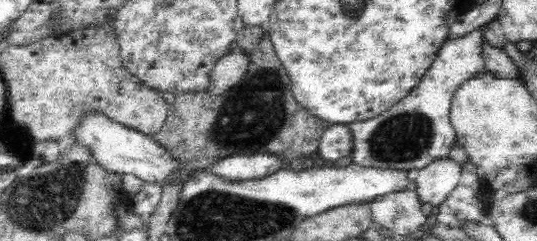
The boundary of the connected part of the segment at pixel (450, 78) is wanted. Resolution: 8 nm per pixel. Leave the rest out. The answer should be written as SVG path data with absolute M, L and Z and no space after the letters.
M484 26L472 34L466 34L464 38L448 40L438 50L430 70L422 76L420 84L416 84L406 98L402 98L396 106L376 118L350 124L350 134L354 142L354 164L364 168L402 170L416 174L436 160L450 158L452 144L458 140L450 122L450 100L462 82L486 70L486 64L480 54L484 40Z

